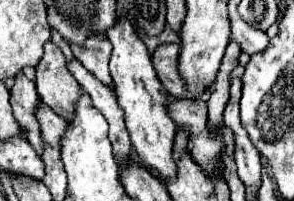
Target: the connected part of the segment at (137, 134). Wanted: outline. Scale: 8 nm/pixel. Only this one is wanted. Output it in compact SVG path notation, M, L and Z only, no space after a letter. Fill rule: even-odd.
M119 18L117 24L107 32L109 42L113 44L113 54L109 70L115 82L115 94L119 106L125 110L125 124L131 136L131 144L139 154L141 164L147 170L155 170L165 182L175 180L177 164L173 158L173 142L177 134L175 122L167 116L167 90L159 84L155 68L151 64L151 54L147 52L141 38L135 34L133 24L127 18Z

